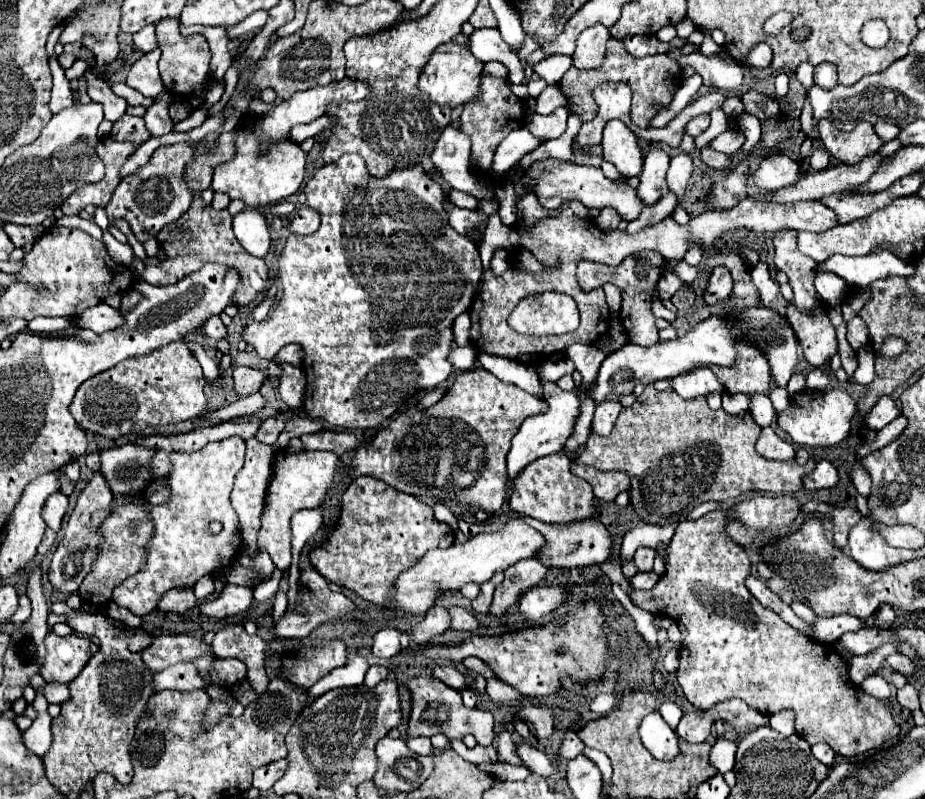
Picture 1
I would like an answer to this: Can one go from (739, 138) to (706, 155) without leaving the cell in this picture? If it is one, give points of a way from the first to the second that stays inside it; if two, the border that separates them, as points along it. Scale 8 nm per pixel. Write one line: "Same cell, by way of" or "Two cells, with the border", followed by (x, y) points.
Two cells, with the border (709, 144), (710, 148), (716, 149), (718, 152), (730, 156)

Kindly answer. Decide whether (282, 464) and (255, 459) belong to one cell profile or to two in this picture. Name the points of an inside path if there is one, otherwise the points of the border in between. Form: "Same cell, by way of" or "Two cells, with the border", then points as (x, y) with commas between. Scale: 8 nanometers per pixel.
Two cells, with the border (257, 541), (257, 531), (260, 529), (260, 516), (265, 508), (267, 485), (272, 475), (272, 458), (276, 450)

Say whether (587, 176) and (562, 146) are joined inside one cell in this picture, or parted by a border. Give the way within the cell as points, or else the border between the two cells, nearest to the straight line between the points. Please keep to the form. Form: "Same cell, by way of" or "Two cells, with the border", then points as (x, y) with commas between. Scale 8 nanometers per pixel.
Two cells, with the border (527, 174), (533, 163), (537, 161), (545, 161), (547, 159), (558, 159), (559, 161), (570, 161), (571, 163), (576, 163), (576, 165), (600, 167)

